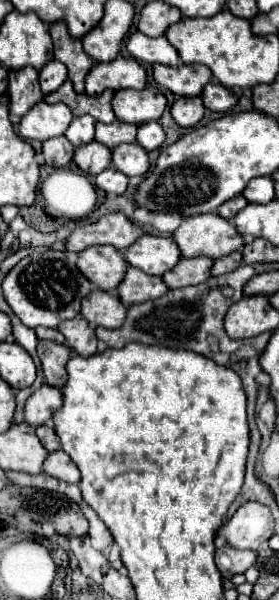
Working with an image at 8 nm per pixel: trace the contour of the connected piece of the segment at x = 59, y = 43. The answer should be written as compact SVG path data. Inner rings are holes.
M63 20L55 22L51 26L51 38L53 38L53 54L55 60L63 62L69 70L69 78L73 80L75 92L85 90L85 76L89 74L93 60L83 52L81 40L73 38L67 30L67 24Z

